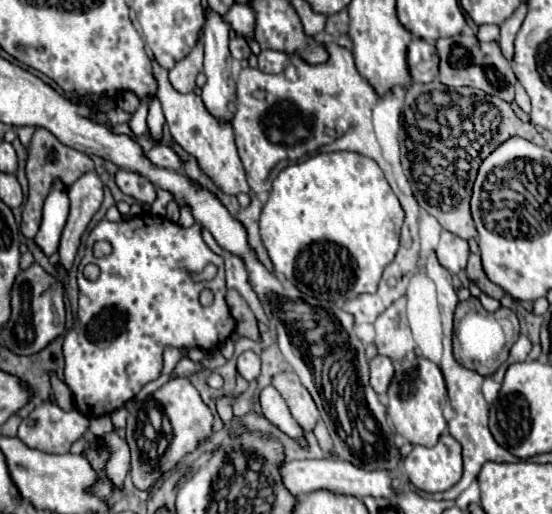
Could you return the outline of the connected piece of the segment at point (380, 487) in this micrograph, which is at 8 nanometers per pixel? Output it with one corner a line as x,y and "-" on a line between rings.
320,458
320,460
292,460
292,462
282,462
280,468
280,480
282,486
292,494
292,496
304,496
308,492
314,492
318,488
332,490
336,494
350,494
356,498
364,496
382,496
382,498
392,498
392,474
386,470
364,470
358,468
346,460
334,460
334,458

